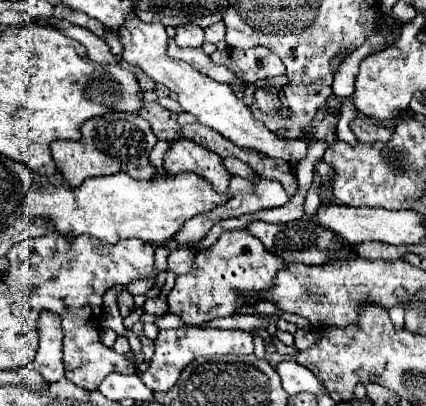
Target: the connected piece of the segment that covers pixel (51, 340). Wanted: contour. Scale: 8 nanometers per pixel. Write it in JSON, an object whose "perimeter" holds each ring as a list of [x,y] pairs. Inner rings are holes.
{"perimeter":[[[41,311],[39,321],[39,353],[37,357],[29,363],[41,377],[49,383],[65,379],[65,369],[63,369],[63,329],[61,329],[61,319],[53,311]]]}

